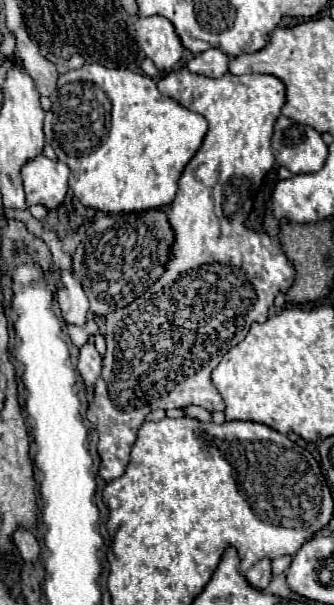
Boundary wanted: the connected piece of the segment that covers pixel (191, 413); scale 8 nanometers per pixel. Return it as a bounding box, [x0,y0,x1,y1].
[185,405,211,421]

